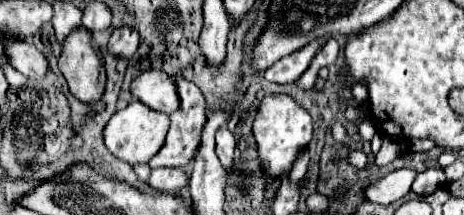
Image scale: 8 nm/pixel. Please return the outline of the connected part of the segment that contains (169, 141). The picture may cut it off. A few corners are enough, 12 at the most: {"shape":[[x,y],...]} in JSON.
{"shape":[[175,75],[181,107],[171,115],[155,167],[189,167],[207,105],[199,87]]}

